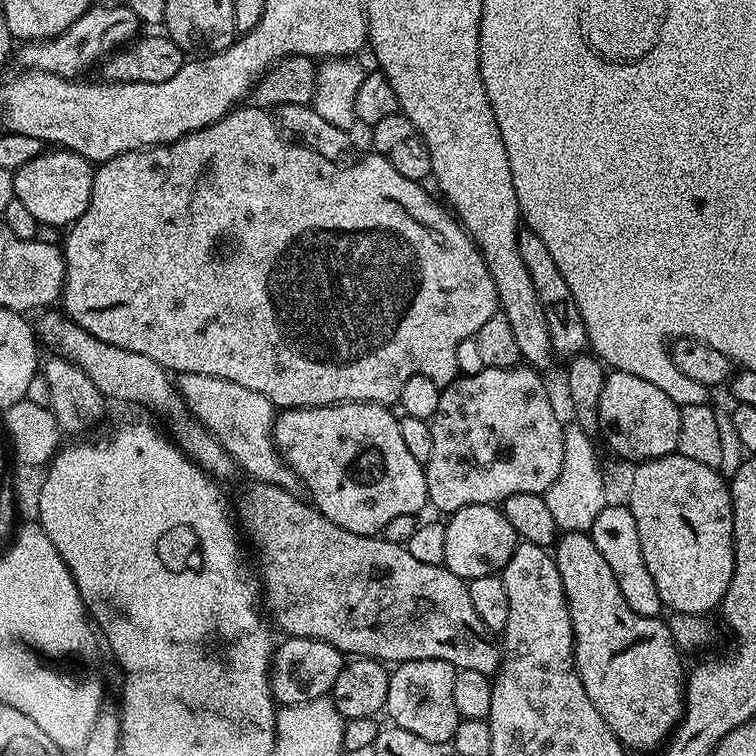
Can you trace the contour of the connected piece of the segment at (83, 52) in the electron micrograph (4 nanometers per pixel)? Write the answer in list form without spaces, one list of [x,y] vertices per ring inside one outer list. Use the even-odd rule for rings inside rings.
[[[123,2],[116,4],[93,3],[86,9],[82,18],[74,22],[62,34],[52,40],[33,40],[24,42],[15,49],[14,60],[17,60],[24,70],[58,74],[67,80],[74,80],[88,74],[88,71],[114,52],[132,43],[137,39],[142,25],[139,18]],[[137,31],[137,32],[136,32]],[[84,72],[84,73],[83,73]]]

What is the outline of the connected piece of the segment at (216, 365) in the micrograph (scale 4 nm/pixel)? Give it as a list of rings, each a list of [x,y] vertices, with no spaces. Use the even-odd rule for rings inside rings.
[[[237,106],[233,108],[218,122],[214,122],[202,130],[194,130],[190,134],[186,134],[183,140],[175,140],[172,144],[158,144],[138,152],[124,152],[121,156],[103,161],[93,171],[92,193],[90,194],[88,209],[67,229],[68,237],[65,238],[64,244],[62,243],[64,253],[64,291],[62,293],[62,305],[64,304],[64,306],[62,308],[69,320],[72,320],[82,330],[86,330],[87,334],[93,335],[94,338],[100,339],[104,343],[152,358],[154,362],[167,369],[169,373],[183,374],[189,372],[190,374],[206,374],[214,378],[226,378],[230,382],[238,382],[238,386],[246,386],[246,390],[254,390],[256,393],[262,394],[262,398],[266,398],[280,410],[285,408],[321,408],[331,404],[346,404],[349,402],[392,406],[399,401],[402,386],[406,386],[406,382],[409,378],[414,378],[414,374],[422,374],[426,378],[430,378],[430,382],[441,386],[451,384],[458,376],[456,367],[459,366],[460,360],[456,355],[460,352],[460,343],[463,340],[471,341],[476,332],[482,330],[482,325],[490,322],[490,318],[497,315],[498,312],[494,278],[490,278],[490,270],[482,258],[480,249],[464,231],[459,220],[439,199],[436,199],[436,201],[428,197],[428,192],[424,189],[425,185],[421,181],[402,178],[402,174],[398,174],[398,170],[394,170],[394,166],[390,166],[390,162],[386,162],[386,158],[369,154],[369,156],[362,157],[361,160],[354,161],[353,164],[345,163],[341,166],[337,161],[322,158],[322,154],[305,148],[303,143],[293,142],[286,138],[285,133],[269,109],[255,106],[244,107]]]

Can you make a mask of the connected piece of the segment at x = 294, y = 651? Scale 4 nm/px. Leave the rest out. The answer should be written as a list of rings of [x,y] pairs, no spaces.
[[[288,636],[281,644],[279,641],[270,673],[272,694],[276,697],[277,705],[306,704],[327,697],[334,682],[338,682],[338,674],[342,674],[345,663],[345,653],[339,652],[325,640],[315,640],[309,636]]]

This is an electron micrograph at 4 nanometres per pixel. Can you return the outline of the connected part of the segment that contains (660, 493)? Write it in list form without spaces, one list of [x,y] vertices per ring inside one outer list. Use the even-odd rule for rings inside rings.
[[[679,454],[645,460],[635,465],[636,473],[632,476],[632,485],[628,488],[626,503],[634,514],[634,522],[638,526],[638,542],[642,546],[642,558],[646,558],[646,570],[650,570],[650,578],[654,578],[654,586],[658,586],[658,598],[665,609],[672,612],[681,612],[686,615],[704,616],[713,610],[719,609],[726,590],[730,586],[730,578],[736,569],[736,547],[732,545],[732,494],[730,484],[721,476],[715,467],[703,465],[691,458]]]

